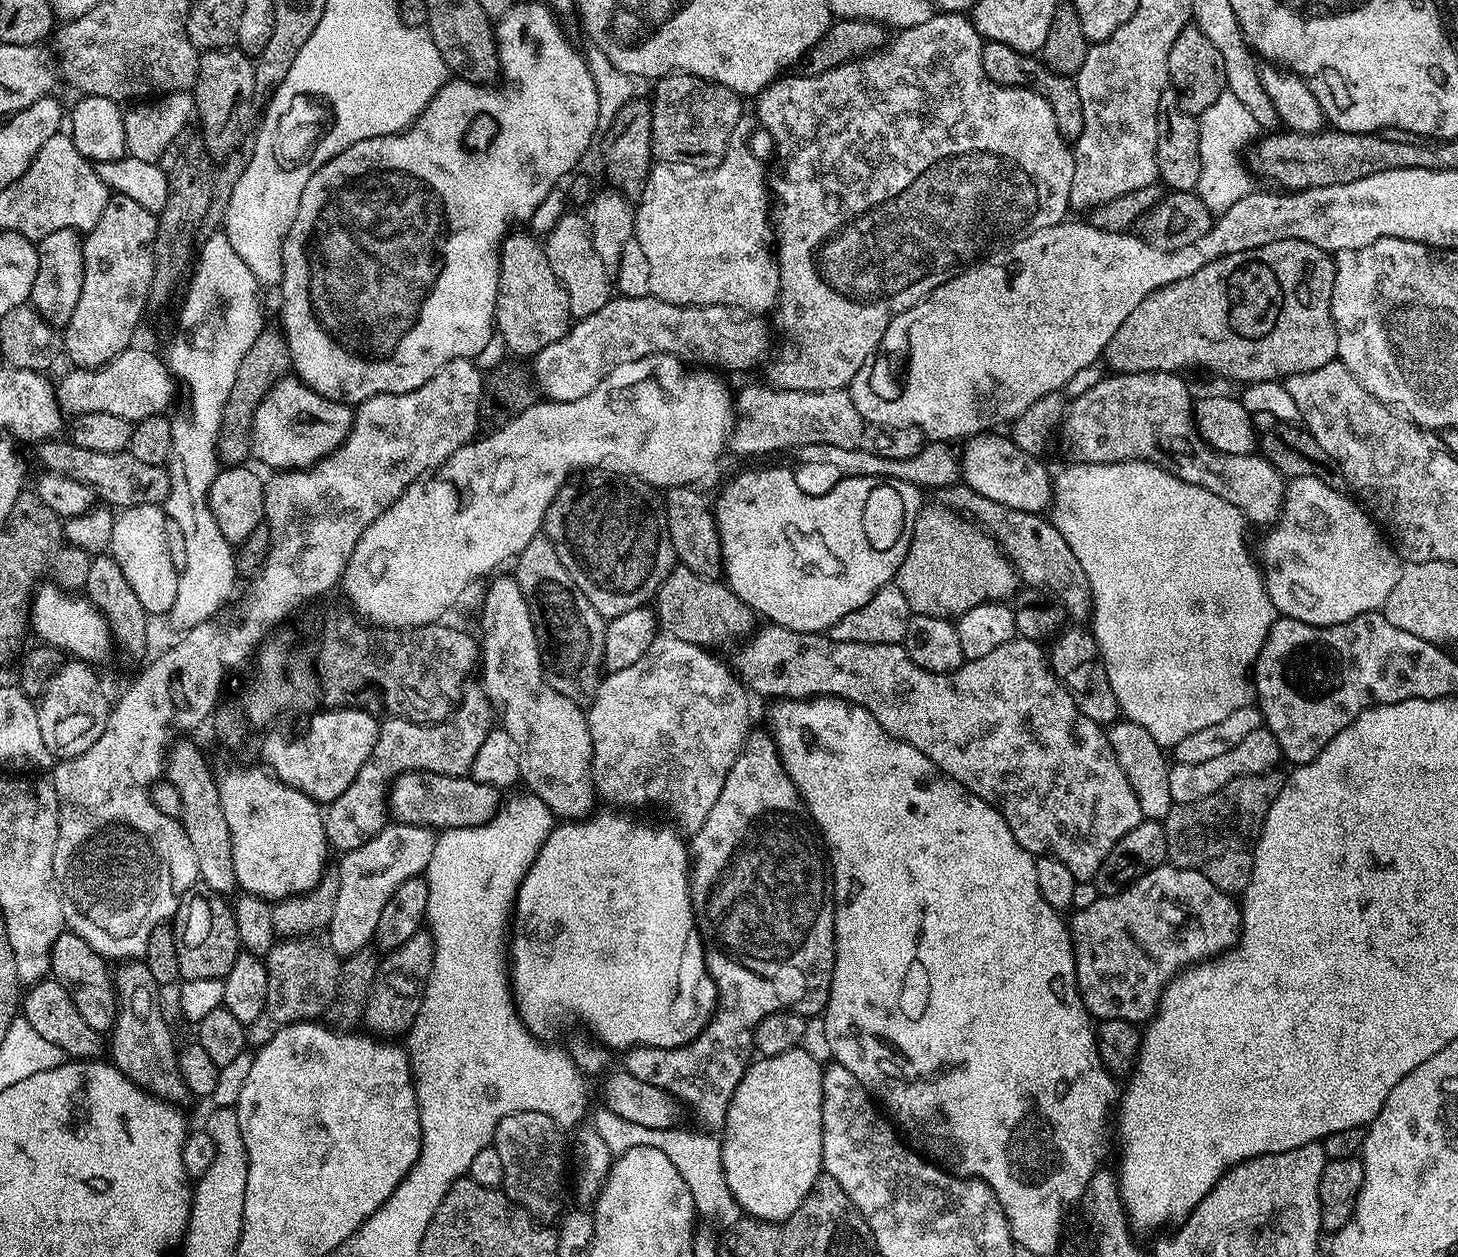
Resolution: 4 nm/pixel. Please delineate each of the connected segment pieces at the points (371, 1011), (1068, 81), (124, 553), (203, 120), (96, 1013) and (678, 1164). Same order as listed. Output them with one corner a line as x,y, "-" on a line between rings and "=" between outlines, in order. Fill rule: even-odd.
427,931
416,932
410,942
402,942
402,946
387,953
379,961
374,986
368,995
368,1004
364,1007
363,1027
368,1027
365,1029
369,1033
380,1038
403,1037
416,1021
420,997
431,969
432,937
=
993,40
985,43
982,50
982,70
994,82
1002,86
1034,86
1042,98
1054,110
1054,118
1058,122
1058,130
1063,134
1065,140
1072,142
1080,134
1080,99
1078,98
1078,86
1071,76
1058,76
1056,73
1044,67
1043,59
1027,52
1019,52
1010,46
1002,46
1002,42
=
159,504
125,508
116,516
110,545
110,555
116,559
118,566
122,566
126,582
130,582
138,602
142,602
142,606
152,618
163,617
174,606
174,598
178,598
180,574
174,570
166,546
167,518
163,507
=
239,47
215,48
209,52
204,52
200,57
200,73
196,76
194,85
194,116
200,119
200,132
206,150
213,160
223,162
237,151
236,135
240,132
240,103
244,96
255,97
255,63
253,57
247,56
240,51
=
63,931
54,942
54,950
50,954
52,963
51,979
56,980
70,994
70,1002
82,1014
83,1020
95,1030
104,1034
116,1022
116,988
112,984
112,972
103,956
100,956
78,934
=
600,1106
591,1117
591,1127
598,1130
602,1142
610,1146
613,1154
623,1154
626,1150
634,1150
634,1146
654,1146
654,1150
662,1150
670,1162
682,1174
686,1186
692,1192
696,1203
696,1211
701,1217
705,1216
717,1229
723,1230
734,1226
742,1218
740,1204
730,1194
730,1186
726,1186
726,1174
722,1166
722,1150
720,1149
720,1136
708,1130
700,1132
680,1132
679,1127
666,1130
654,1130
650,1126
638,1126
638,1122
626,1122
626,1118
618,1118
614,1110

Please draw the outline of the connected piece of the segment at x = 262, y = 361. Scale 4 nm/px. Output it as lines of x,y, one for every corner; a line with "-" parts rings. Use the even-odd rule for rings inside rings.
266,326
242,358
237,377
234,378
233,389
230,390
226,405
223,406
219,438
216,439
217,459
223,467
239,467
247,461
246,458
251,457
252,426
257,407
262,398
290,369
289,348
283,331
279,327

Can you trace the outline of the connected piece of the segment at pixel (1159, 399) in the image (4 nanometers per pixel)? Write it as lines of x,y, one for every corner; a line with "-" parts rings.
1121,372
1108,374
1096,386
1067,405
1064,423
1058,429
1073,461
1082,464
1117,464
1123,460
1144,460
1174,474
1182,482
1202,486
1218,498
1226,498
1244,515
1245,521
1271,526
1284,510
1285,477
1263,455
1222,454
1215,452
1196,431
1194,396
1188,393
1183,375
1174,372

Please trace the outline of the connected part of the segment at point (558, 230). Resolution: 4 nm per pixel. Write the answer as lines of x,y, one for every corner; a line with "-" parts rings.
572,210
561,216
543,237
542,243
546,258
550,262
550,270
554,270
558,282
566,290
566,298
570,302
570,310
576,320
602,310
602,306
606,306
606,302
613,299
613,281
603,266
599,254
594,250
591,226
579,211

